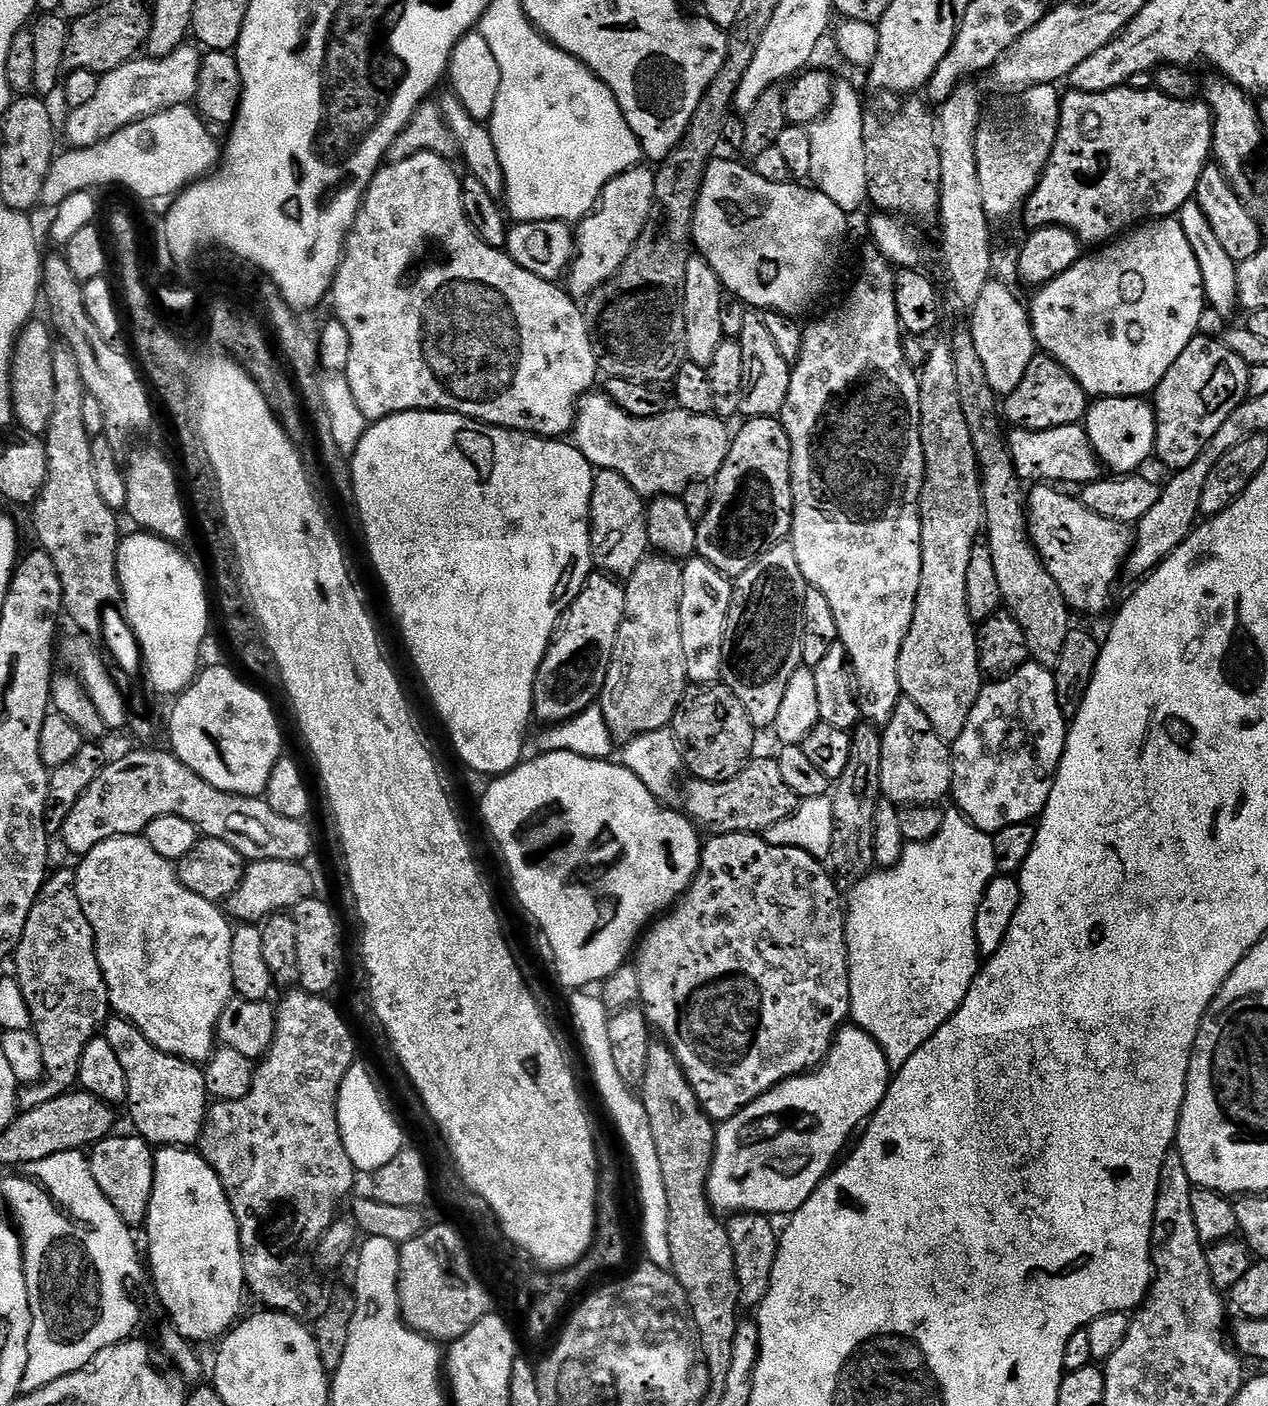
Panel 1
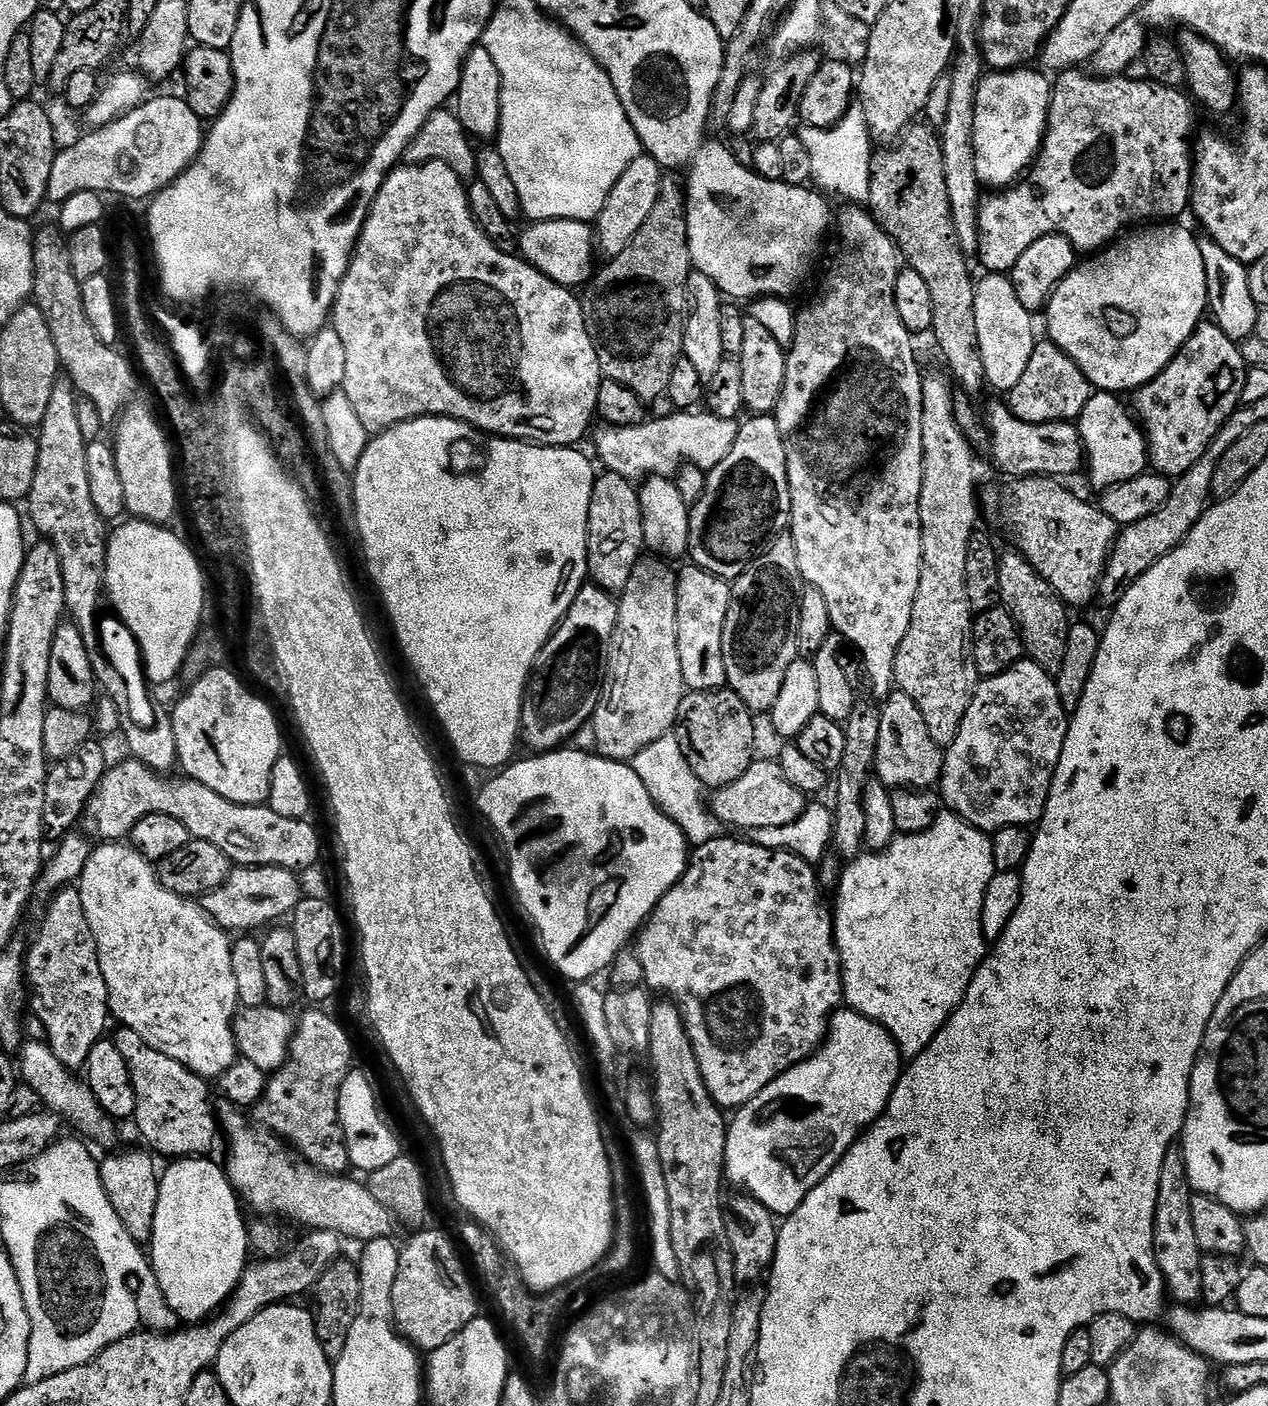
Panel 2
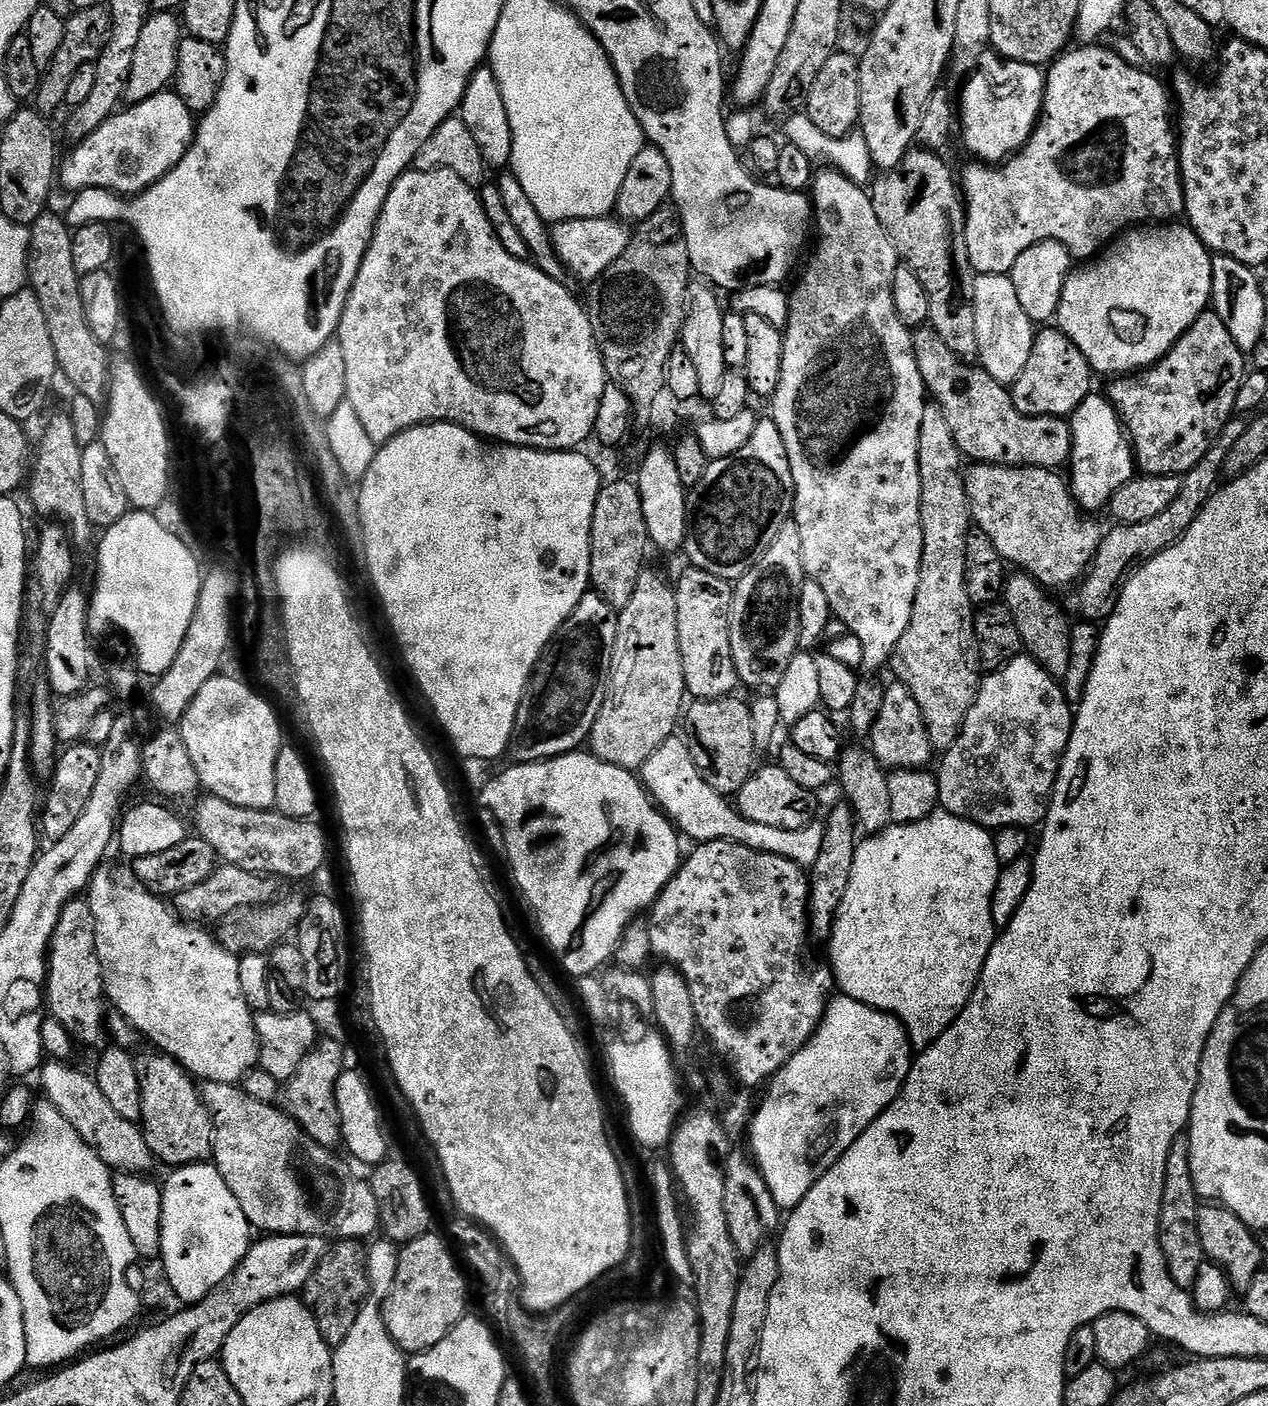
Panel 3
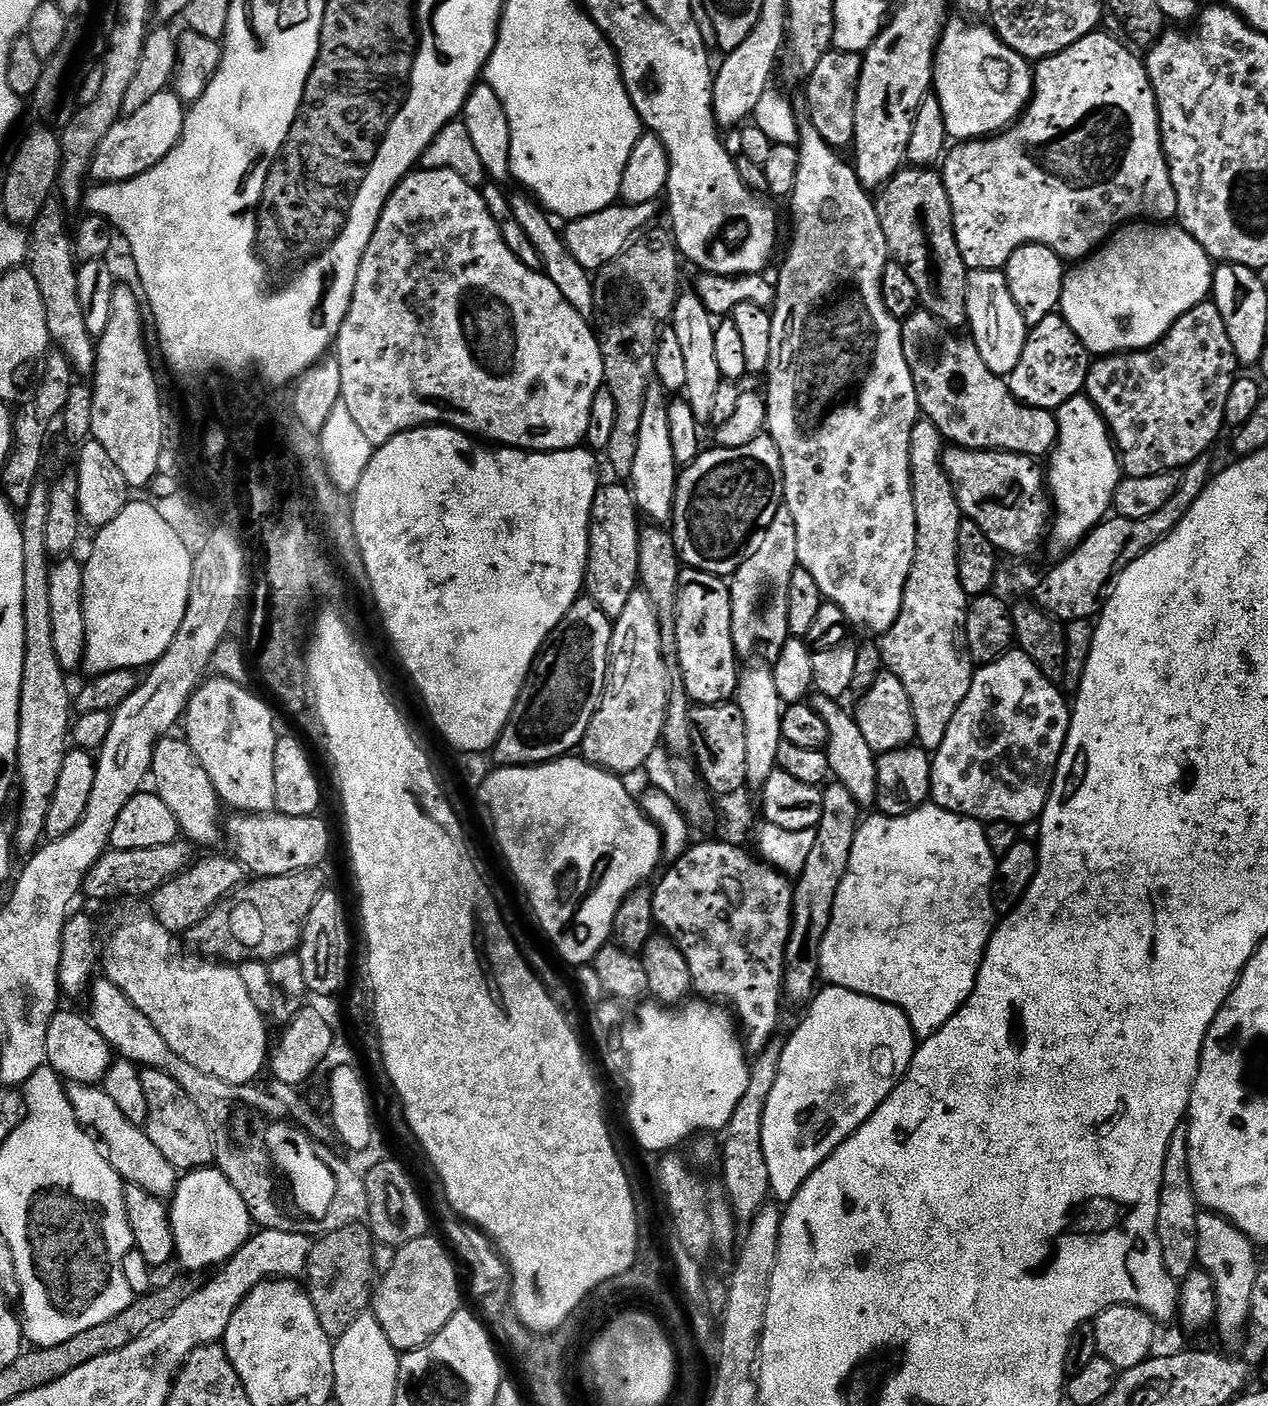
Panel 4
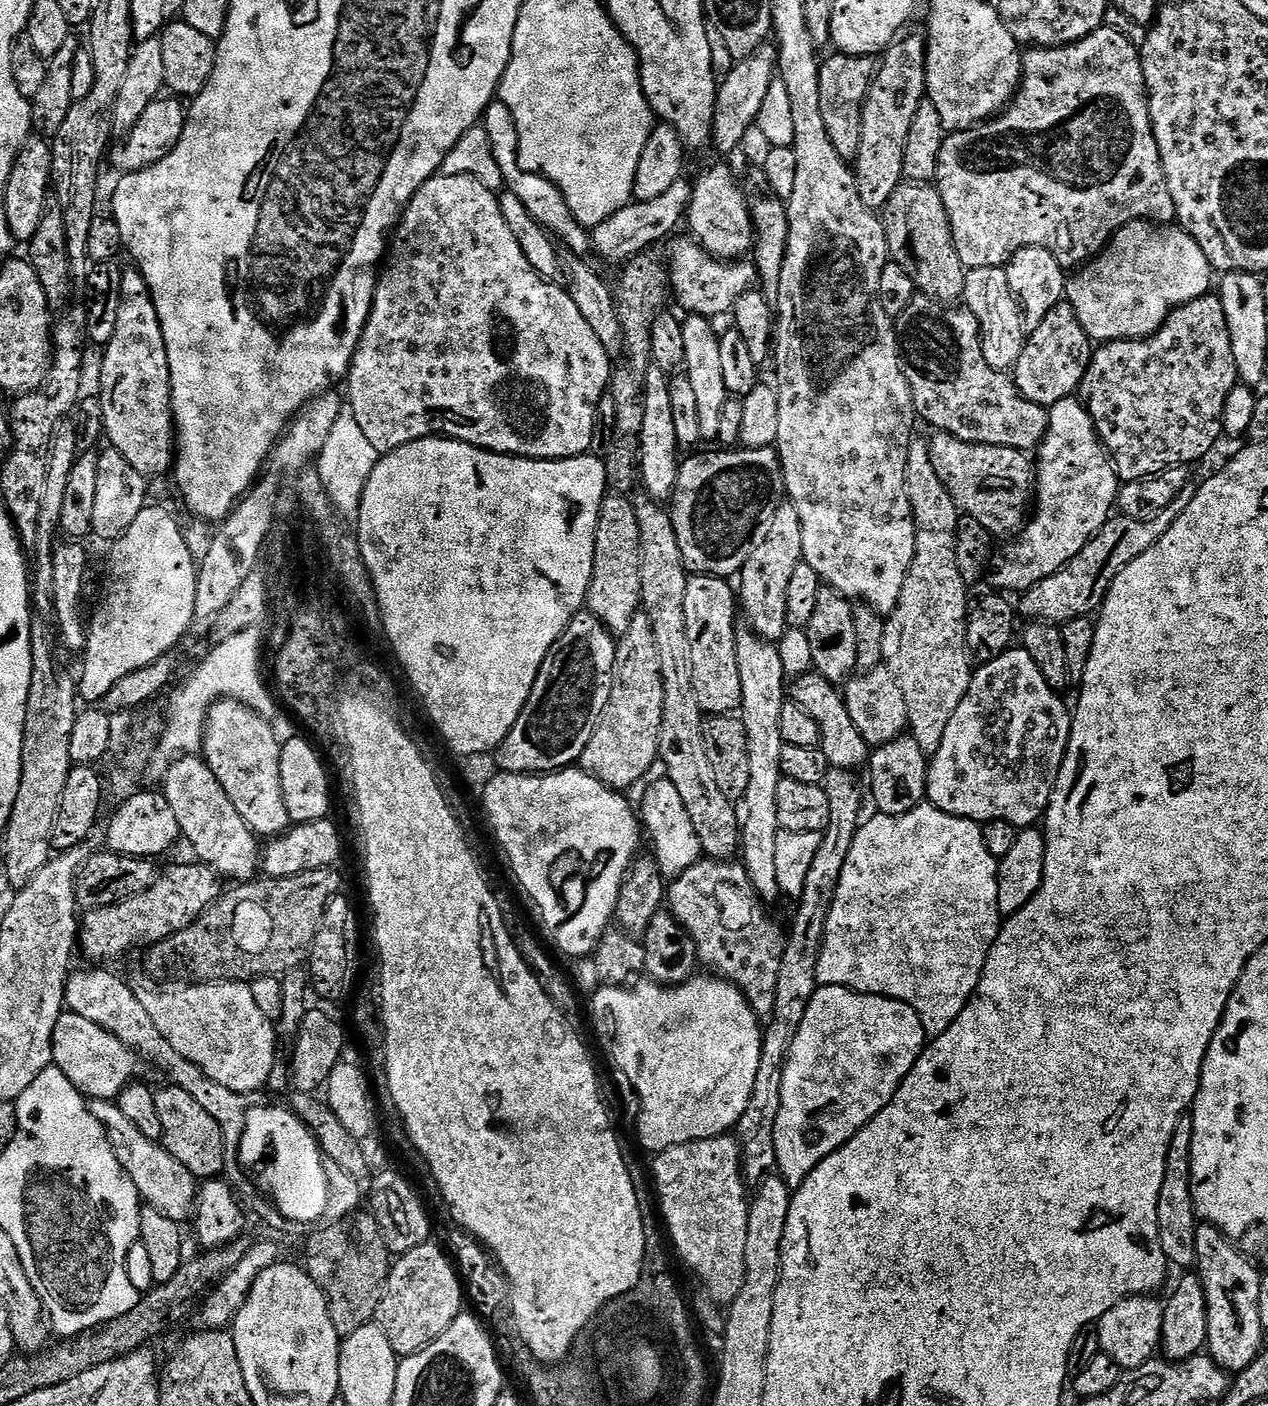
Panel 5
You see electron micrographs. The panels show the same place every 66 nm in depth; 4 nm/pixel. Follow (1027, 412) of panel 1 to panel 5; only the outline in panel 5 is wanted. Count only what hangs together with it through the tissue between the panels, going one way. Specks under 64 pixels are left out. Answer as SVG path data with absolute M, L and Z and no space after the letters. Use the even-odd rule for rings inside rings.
M1061 302L1038 322L1038 330L1028 332L1022 354L1014 369L1016 389L1030 402L1044 408L1053 408L1062 398L1076 396L1080 383L1092 361L1093 341L1089 340L1086 330L1066 302Z

